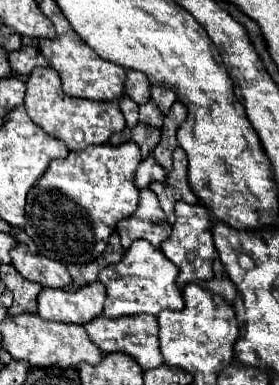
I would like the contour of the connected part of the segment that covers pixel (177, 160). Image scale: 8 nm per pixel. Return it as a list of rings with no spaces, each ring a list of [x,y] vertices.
[[[179,146],[173,152],[173,170],[167,174],[167,178],[163,182],[153,182],[149,188],[157,194],[161,208],[167,214],[169,224],[175,222],[173,206],[175,206],[177,200],[199,204],[197,196],[191,194],[191,188],[187,184],[187,154]]]

